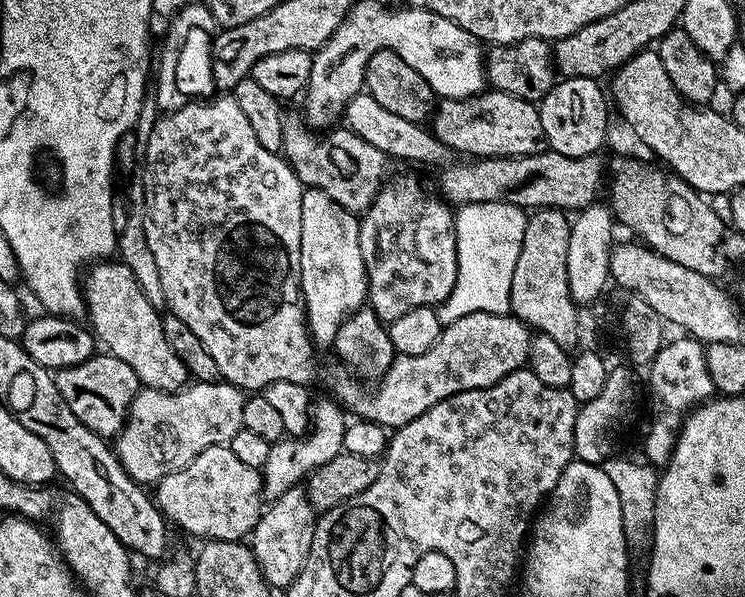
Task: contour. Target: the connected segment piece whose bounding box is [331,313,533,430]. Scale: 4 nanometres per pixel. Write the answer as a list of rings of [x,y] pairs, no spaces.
[[[467,314],[441,331],[438,342],[417,356],[397,355],[390,370],[375,386],[356,378],[347,378],[332,388],[331,395],[349,413],[361,420],[373,420],[386,430],[395,430],[414,422],[430,406],[466,390],[494,386],[506,374],[516,372],[528,363],[533,333],[517,316],[505,314]]]

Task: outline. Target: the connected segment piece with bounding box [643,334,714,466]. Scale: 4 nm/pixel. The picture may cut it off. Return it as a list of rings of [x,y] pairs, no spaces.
[[[687,334],[681,337],[681,340],[669,339],[646,368],[648,396],[652,399],[652,425],[644,436],[643,459],[653,466],[667,464],[676,445],[676,436],[684,425],[684,417],[714,396],[710,370],[706,366],[705,345]]]

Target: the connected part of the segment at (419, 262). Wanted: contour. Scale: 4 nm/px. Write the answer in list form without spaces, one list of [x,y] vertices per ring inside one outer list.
[[[394,176],[359,217],[362,261],[365,262],[365,274],[368,276],[367,301],[376,317],[385,325],[402,318],[402,314],[410,314],[410,310],[415,308],[439,306],[450,297],[458,274],[456,214],[453,205],[439,191],[431,192],[416,176]]]

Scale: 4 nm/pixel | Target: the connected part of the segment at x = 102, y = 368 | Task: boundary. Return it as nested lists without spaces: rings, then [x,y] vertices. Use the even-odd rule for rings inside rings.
[[[109,352],[93,355],[78,366],[59,369],[55,373],[54,382],[62,398],[66,398],[66,406],[70,406],[70,411],[78,417],[78,422],[105,438],[119,436],[128,421],[134,398],[142,387],[134,370]]]

